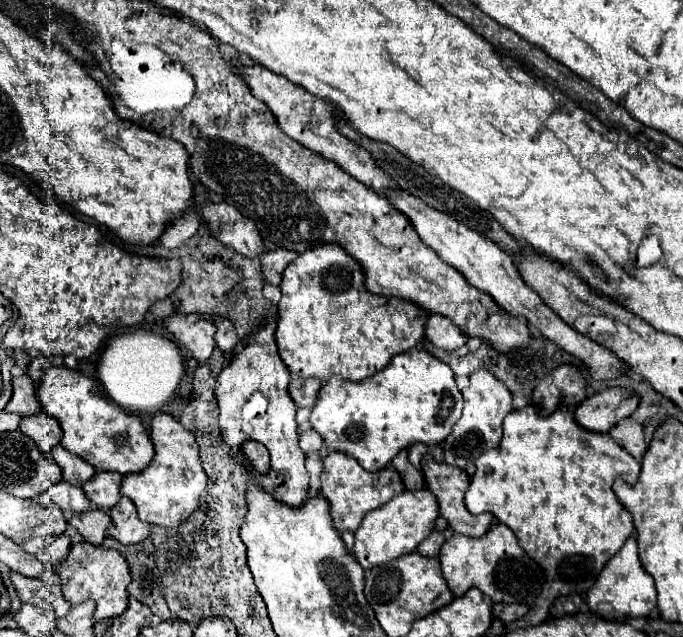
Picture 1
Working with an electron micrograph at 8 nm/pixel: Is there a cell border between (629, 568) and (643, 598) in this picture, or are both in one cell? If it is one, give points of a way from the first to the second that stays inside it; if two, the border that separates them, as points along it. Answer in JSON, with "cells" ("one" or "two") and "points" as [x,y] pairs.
{"cells":"one","points":[[639,582]]}

